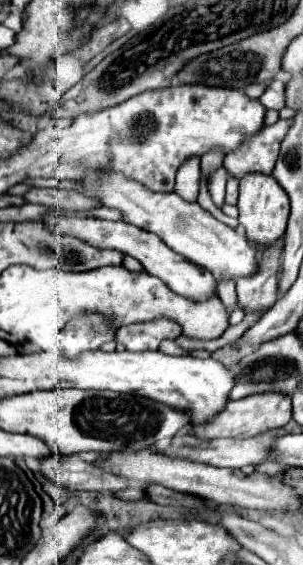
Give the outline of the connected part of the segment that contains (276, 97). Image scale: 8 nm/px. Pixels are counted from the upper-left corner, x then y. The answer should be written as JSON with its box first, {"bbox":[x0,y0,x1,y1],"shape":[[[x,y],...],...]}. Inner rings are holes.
{"bbox":[259,80,285,110],"shape":[[[273,80],[271,84],[267,84],[265,92],[261,94],[259,102],[265,108],[273,108],[273,110],[281,110],[285,106],[285,84],[279,80]]]}

